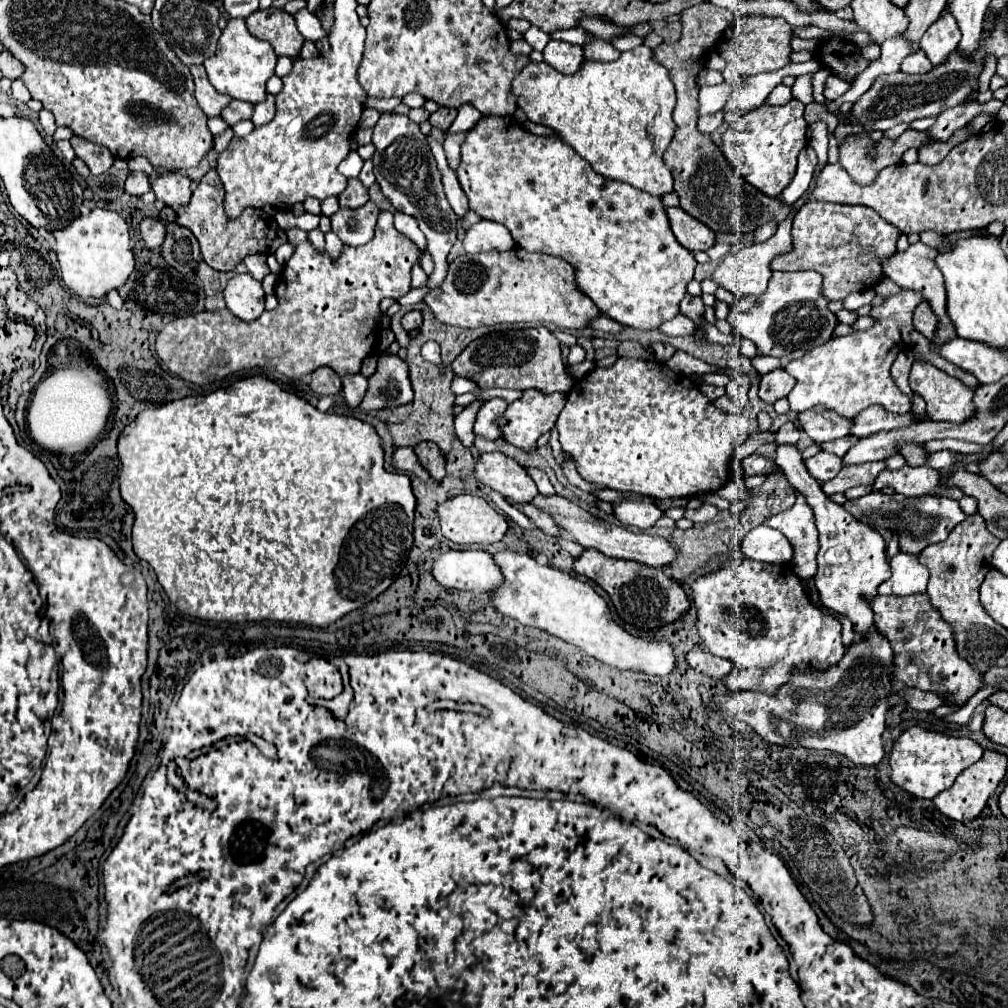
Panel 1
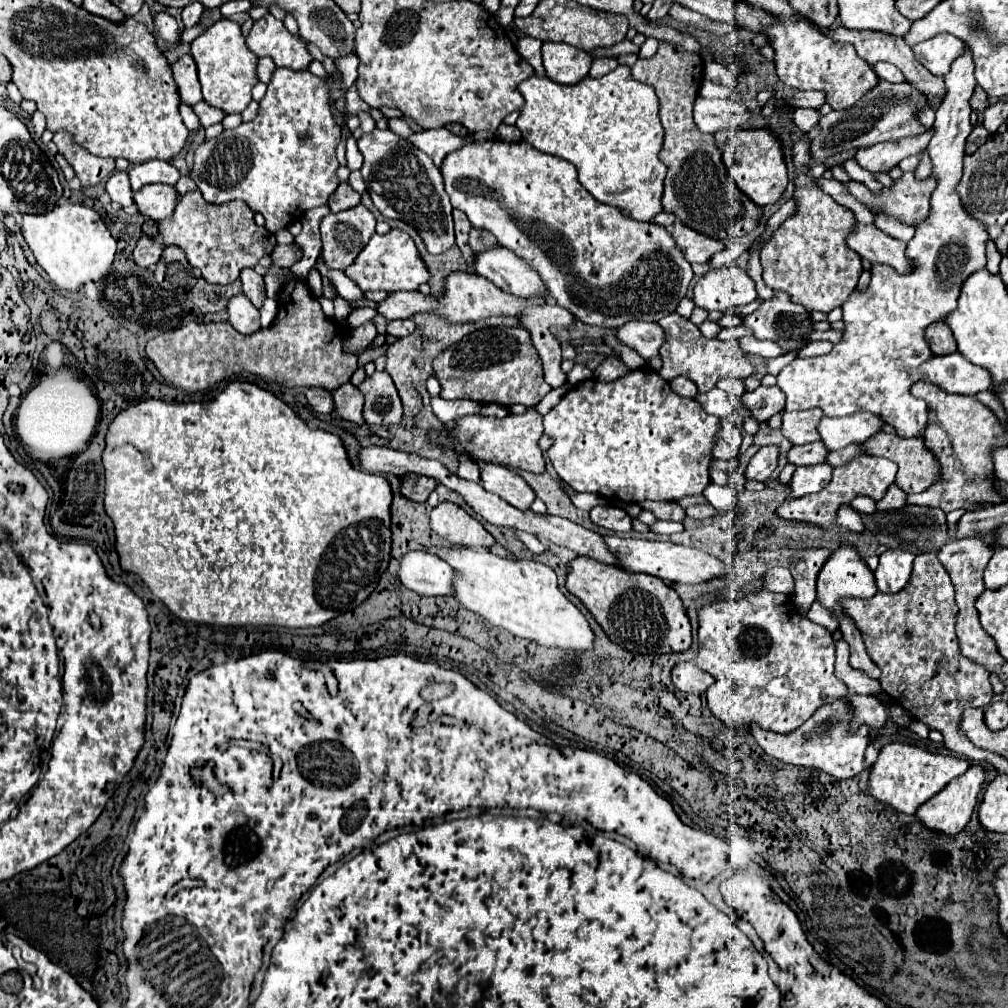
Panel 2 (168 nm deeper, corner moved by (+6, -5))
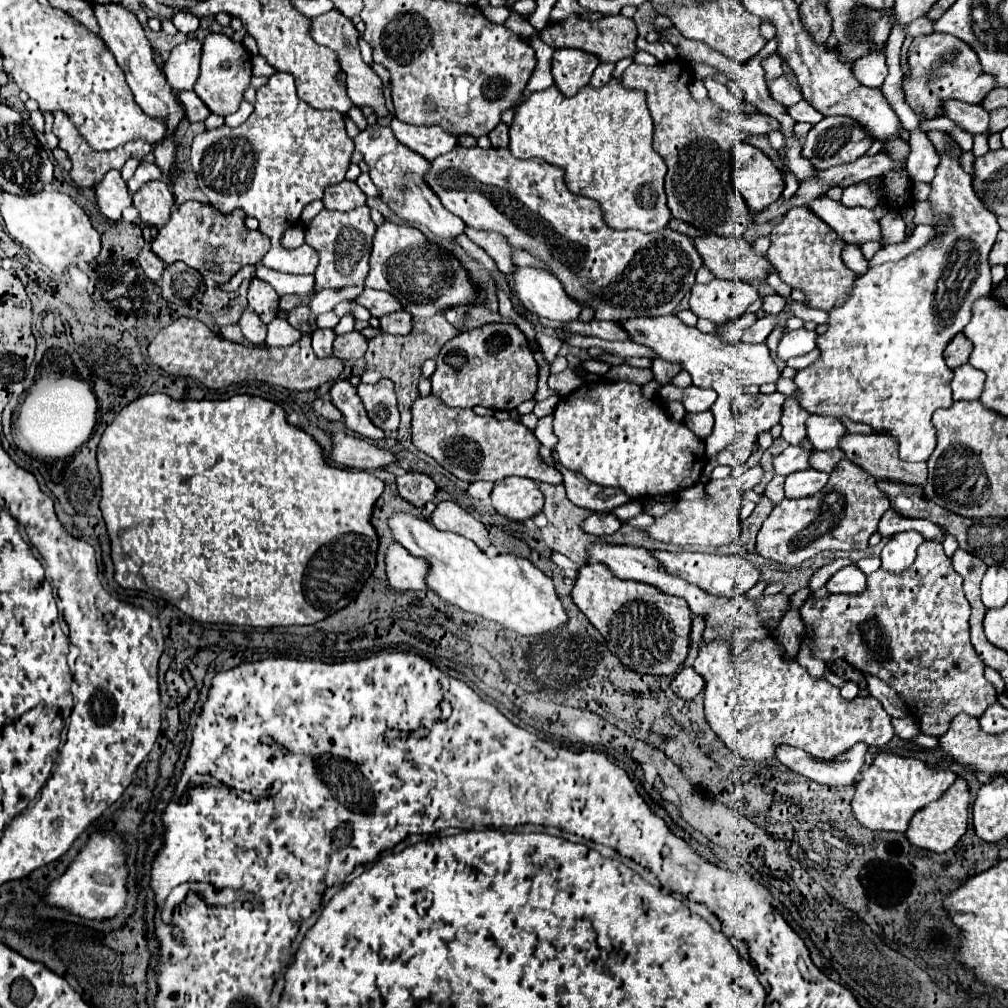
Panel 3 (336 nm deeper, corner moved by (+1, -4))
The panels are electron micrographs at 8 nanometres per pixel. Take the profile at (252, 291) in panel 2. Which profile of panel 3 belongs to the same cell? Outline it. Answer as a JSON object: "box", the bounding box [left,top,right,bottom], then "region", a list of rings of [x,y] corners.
{"box":[248,278,280,324],"region":[[[252,278],[250,288],[248,288],[248,306],[266,324],[270,324],[276,318],[278,302],[280,302],[280,296],[274,292],[274,288],[268,282],[264,282],[260,278]]]}

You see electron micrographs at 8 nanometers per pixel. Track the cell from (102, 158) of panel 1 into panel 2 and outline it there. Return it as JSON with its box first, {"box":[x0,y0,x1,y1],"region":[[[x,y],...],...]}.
{"box":[53,131,115,187],"region":[[[67,131],[53,133],[53,143],[57,145],[59,153],[69,161],[69,165],[75,169],[75,177],[81,181],[83,187],[93,187],[115,171],[115,159],[91,155],[87,149],[77,145]]]}

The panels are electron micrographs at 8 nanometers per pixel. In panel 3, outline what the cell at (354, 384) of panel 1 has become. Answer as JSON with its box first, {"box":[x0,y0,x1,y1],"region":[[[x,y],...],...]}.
{"box":[330,380,384,440],"region":[[[338,380],[330,390],[330,398],[332,398],[332,404],[342,412],[344,422],[350,430],[354,430],[370,440],[384,438],[384,432],[370,422],[364,406],[362,406],[362,400],[356,394],[356,388],[348,380]]]}

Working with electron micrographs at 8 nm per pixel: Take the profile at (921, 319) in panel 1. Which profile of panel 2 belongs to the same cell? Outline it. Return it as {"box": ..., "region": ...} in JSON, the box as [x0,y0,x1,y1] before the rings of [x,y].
{"box":[925,321,957,355],"region":[[[943,321],[933,323],[933,327],[925,333],[925,337],[927,337],[927,341],[931,345],[931,351],[935,355],[949,355],[949,353],[957,351],[957,341],[953,339],[951,329]]]}

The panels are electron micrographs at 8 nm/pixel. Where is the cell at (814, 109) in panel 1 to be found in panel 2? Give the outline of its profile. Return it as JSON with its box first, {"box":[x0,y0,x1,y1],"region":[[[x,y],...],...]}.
{"box":[693,267,757,311],"region":[[[737,267],[711,269],[693,287],[693,303],[705,311],[729,311],[757,299],[753,279]]]}

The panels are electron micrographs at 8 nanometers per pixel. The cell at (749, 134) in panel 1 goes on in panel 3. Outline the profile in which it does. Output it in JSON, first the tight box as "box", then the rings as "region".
{"box":[732,142,784,212],"region":[[[740,142],[732,150],[732,161],[732,184],[736,184],[740,198],[752,212],[766,210],[782,196],[784,174],[760,148]]]}

